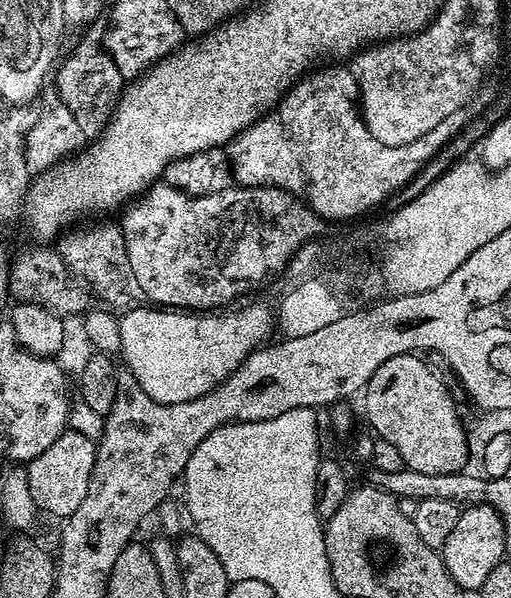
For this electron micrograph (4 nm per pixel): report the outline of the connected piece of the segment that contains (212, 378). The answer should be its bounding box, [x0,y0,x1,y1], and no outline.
[119,302,274,404]

